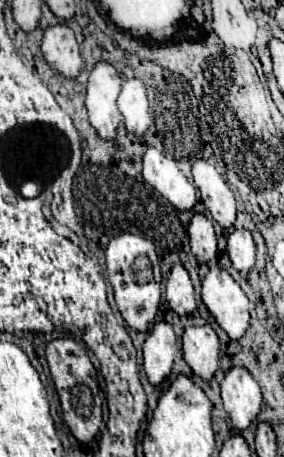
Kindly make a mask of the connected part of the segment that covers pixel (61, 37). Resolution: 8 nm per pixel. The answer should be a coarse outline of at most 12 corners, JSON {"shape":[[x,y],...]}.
{"shape":[[64,23],[48,27],[42,53],[64,77],[82,67],[72,29]]}

